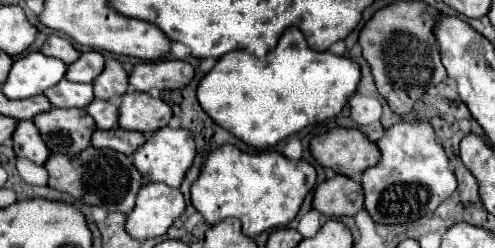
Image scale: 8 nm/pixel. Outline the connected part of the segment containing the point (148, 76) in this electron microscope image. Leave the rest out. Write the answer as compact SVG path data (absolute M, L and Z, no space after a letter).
M158 60L142 62L128 74L128 84L138 92L156 90L178 90L190 84L194 78L194 68L184 60Z

